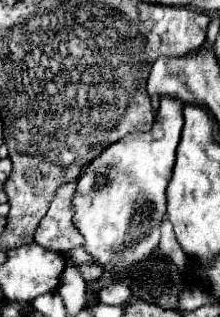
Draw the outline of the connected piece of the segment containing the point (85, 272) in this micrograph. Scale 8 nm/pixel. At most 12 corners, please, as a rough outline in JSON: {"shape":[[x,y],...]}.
{"shape":[[97,264],[80,266],[85,280],[96,281],[103,274]]}

